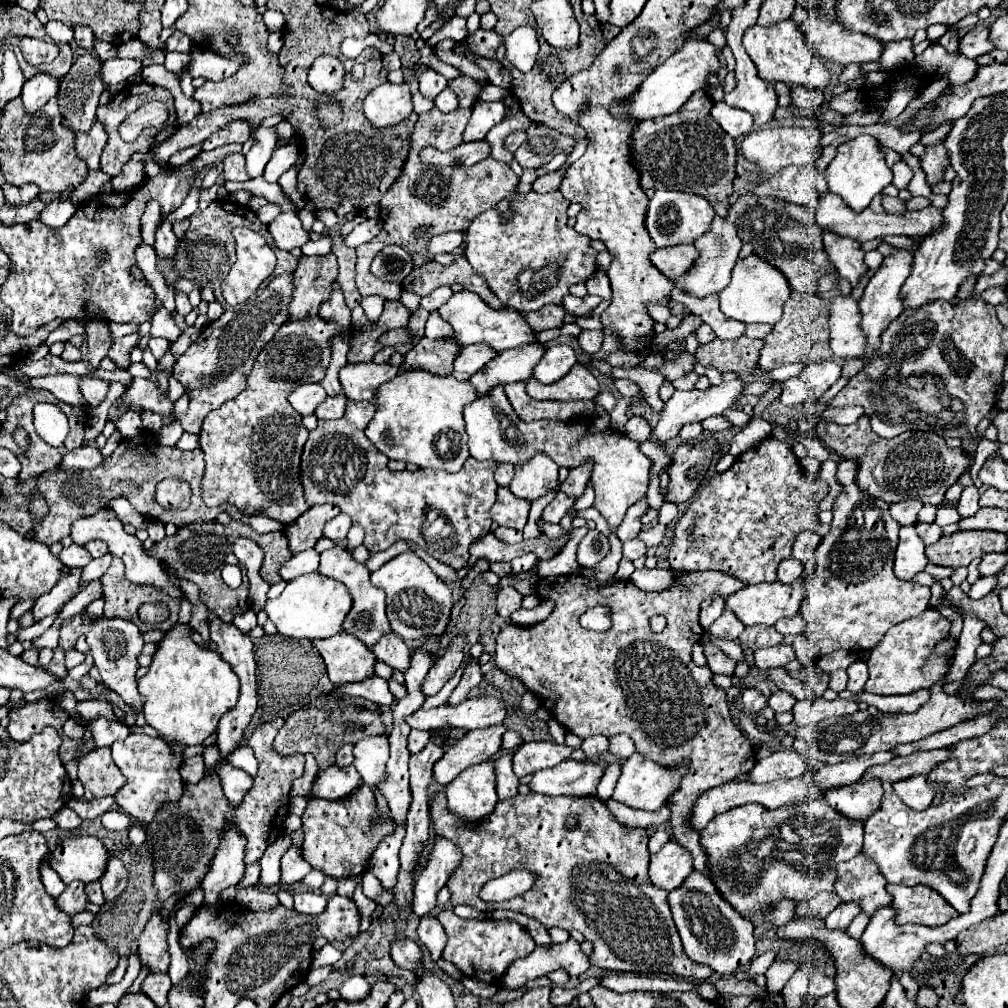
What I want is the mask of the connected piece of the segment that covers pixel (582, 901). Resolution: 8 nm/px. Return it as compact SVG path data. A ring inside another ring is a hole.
M438 794L430 808L432 820L434 820L434 832L438 836L444 836L452 840L464 854L460 868L452 874L452 880L448 880L448 888L452 892L452 904L468 904L482 912L492 912L496 908L512 910L526 914L530 918L536 918L542 926L552 928L566 928L566 930L578 930L594 944L592 952L592 966L614 970L614 972L638 972L638 974L668 974L668 976L682 976L688 980L708 980L714 972L708 966L700 966L692 960L688 960L682 940L676 932L670 904L668 904L668 892L656 888L648 878L648 832L644 828L628 828L616 822L616 818L610 814L608 806L596 798L576 798L576 796L542 796L542 794L516 794L514 798L500 800L494 808L494 812L482 820L480 826L474 830L466 828L462 820L456 820L446 810L446 796ZM570 814L578 814L580 822L574 830L564 828L564 820ZM512 868L532 868L532 872L540 874L532 890L528 890L524 896L514 898L507 902L486 903L480 900L478 892L482 886L506 874Z

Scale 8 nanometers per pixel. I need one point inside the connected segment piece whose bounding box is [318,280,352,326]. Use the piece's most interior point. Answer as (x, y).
(334, 308)

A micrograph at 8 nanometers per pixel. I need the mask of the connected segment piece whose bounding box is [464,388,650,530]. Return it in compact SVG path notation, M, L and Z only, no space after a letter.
M494 388L492 396L480 396L464 408L464 420L470 456L476 460L494 460L498 464L508 462L516 466L528 462L536 452L542 452L548 454L558 466L564 466L568 470L592 462L590 484L596 494L594 506L600 510L612 530L616 530L616 524L620 524L626 510L636 504L636 500L646 496L650 460L638 450L638 444L632 442L628 436L610 428L604 432L596 430L590 418L568 422L522 422L508 404L504 388Z

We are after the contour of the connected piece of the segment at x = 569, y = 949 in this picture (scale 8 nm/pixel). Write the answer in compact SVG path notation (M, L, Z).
M572 938L564 944L552 944L550 948L536 946L530 956L516 960L516 964L508 968L502 976L502 984L506 988L518 988L538 976L546 976L556 968L564 968L570 976L580 976L590 968L590 960Z

